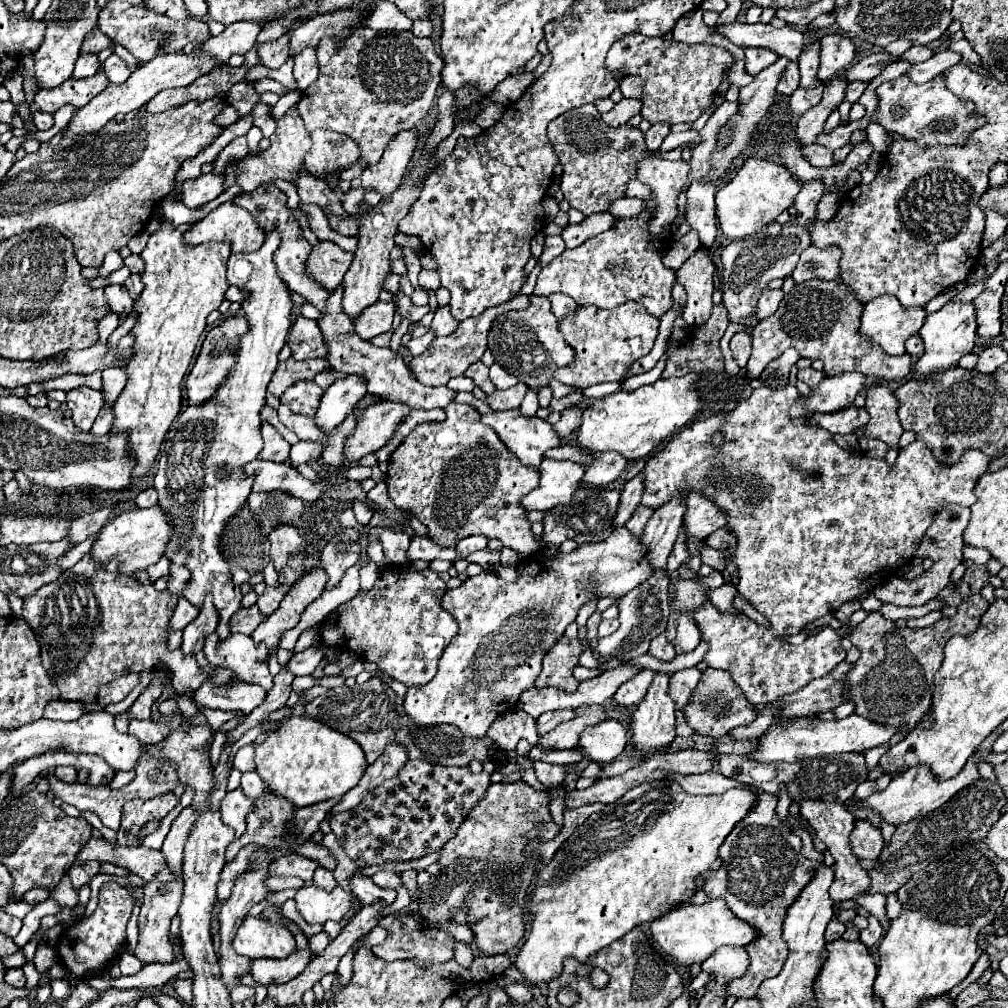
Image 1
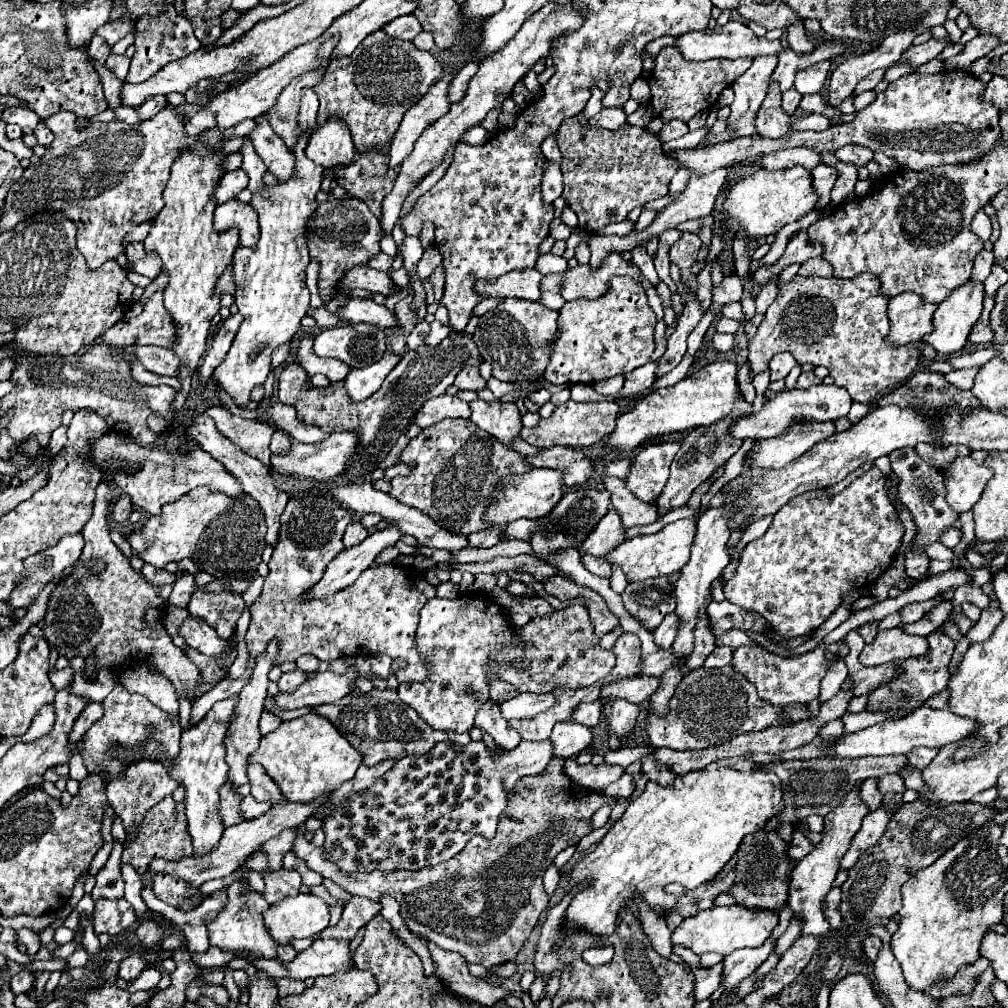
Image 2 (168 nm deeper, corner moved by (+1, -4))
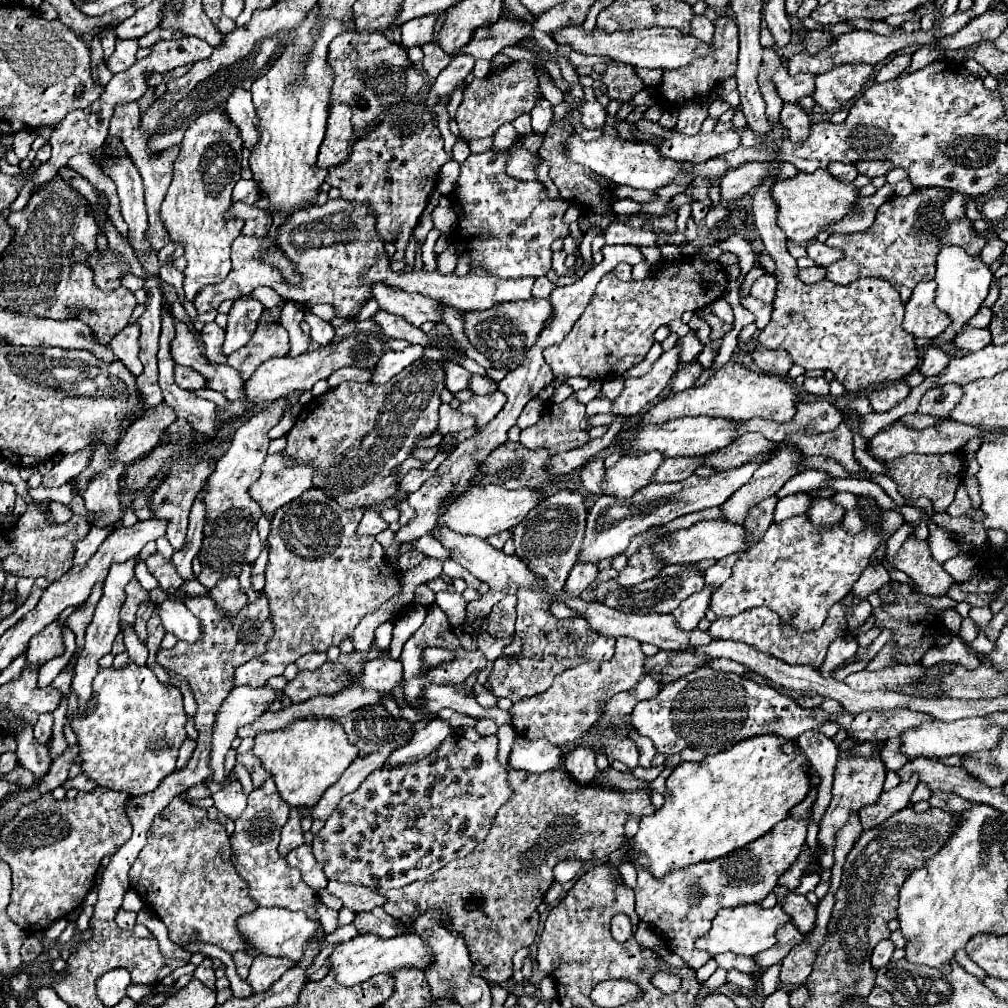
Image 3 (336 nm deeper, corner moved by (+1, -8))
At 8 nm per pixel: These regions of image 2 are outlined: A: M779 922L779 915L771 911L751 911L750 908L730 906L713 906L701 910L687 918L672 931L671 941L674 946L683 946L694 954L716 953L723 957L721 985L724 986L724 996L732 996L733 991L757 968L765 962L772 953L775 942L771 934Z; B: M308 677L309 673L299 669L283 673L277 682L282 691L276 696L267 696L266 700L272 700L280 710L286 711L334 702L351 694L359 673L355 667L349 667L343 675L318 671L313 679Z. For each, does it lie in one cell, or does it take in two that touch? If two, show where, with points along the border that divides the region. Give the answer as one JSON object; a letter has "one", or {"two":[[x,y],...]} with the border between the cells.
{"A":{"two":[[771,937],[757,947],[734,949],[723,957]]},"B":{"two":[[308,679],[292,691],[282,690]]}}

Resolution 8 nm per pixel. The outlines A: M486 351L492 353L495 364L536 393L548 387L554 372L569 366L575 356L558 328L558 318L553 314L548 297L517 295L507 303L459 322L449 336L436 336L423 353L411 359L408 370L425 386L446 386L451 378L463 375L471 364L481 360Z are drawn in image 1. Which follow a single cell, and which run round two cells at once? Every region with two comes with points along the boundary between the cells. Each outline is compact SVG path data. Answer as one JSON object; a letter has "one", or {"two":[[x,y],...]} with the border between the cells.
{"A":{"two":[[529,297],[525,307],[504,311],[494,319],[485,338],[488,350]]}}

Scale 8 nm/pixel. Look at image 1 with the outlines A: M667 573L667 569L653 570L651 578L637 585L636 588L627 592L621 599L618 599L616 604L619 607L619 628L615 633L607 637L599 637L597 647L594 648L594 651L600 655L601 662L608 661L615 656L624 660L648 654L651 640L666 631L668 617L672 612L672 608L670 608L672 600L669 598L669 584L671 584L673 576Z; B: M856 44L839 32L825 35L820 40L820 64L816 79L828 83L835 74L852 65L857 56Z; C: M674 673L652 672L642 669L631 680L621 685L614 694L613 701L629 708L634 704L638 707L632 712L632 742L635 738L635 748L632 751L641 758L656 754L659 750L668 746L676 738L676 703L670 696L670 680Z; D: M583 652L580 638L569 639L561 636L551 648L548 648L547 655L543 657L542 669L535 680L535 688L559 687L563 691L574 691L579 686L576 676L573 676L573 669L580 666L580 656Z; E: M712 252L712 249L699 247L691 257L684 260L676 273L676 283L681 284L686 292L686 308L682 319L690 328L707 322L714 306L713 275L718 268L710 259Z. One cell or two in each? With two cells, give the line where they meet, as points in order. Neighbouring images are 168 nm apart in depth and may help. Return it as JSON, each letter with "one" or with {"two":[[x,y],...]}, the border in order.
{"A":"one","B":"one","C":{"two":[[655,672],[647,688],[639,704]]},"D":"one","E":"one"}

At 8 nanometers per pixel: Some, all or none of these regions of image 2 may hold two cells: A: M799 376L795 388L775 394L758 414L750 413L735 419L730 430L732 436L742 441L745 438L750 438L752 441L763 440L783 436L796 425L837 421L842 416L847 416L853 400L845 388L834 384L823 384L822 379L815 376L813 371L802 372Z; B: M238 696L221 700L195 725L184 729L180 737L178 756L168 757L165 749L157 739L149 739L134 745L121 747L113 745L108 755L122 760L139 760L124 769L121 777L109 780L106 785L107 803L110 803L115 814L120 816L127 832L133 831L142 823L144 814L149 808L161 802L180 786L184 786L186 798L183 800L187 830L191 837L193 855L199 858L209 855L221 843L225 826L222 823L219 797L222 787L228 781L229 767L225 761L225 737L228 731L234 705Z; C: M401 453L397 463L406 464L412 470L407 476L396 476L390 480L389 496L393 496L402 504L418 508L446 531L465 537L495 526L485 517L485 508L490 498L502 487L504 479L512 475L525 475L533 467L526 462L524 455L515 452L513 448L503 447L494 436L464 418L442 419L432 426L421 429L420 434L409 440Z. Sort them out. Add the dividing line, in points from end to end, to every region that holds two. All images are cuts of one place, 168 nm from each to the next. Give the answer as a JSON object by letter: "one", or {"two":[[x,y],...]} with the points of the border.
{"A":{"two":[[821,383],[810,385],[806,389],[795,388]]},"B":{"two":[[140,761],[144,757],[160,761],[166,766],[167,773],[179,784]]},"C":"one"}

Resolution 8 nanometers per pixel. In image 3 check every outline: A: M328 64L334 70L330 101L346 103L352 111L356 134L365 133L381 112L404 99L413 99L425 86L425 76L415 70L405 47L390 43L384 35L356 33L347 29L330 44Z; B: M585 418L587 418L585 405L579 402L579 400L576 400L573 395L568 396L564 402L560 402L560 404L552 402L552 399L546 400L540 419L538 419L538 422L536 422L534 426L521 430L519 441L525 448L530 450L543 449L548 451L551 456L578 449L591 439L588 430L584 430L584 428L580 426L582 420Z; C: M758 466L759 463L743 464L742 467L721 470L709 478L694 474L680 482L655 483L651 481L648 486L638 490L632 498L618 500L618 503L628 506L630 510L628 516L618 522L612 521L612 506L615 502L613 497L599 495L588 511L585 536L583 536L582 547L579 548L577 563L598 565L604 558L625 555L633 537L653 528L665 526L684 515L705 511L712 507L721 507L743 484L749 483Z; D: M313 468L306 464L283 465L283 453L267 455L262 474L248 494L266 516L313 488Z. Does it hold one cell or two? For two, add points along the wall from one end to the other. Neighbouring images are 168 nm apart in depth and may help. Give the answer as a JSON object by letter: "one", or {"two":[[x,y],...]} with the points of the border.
{"A":"one","B":"one","C":"one","D":"one"}

